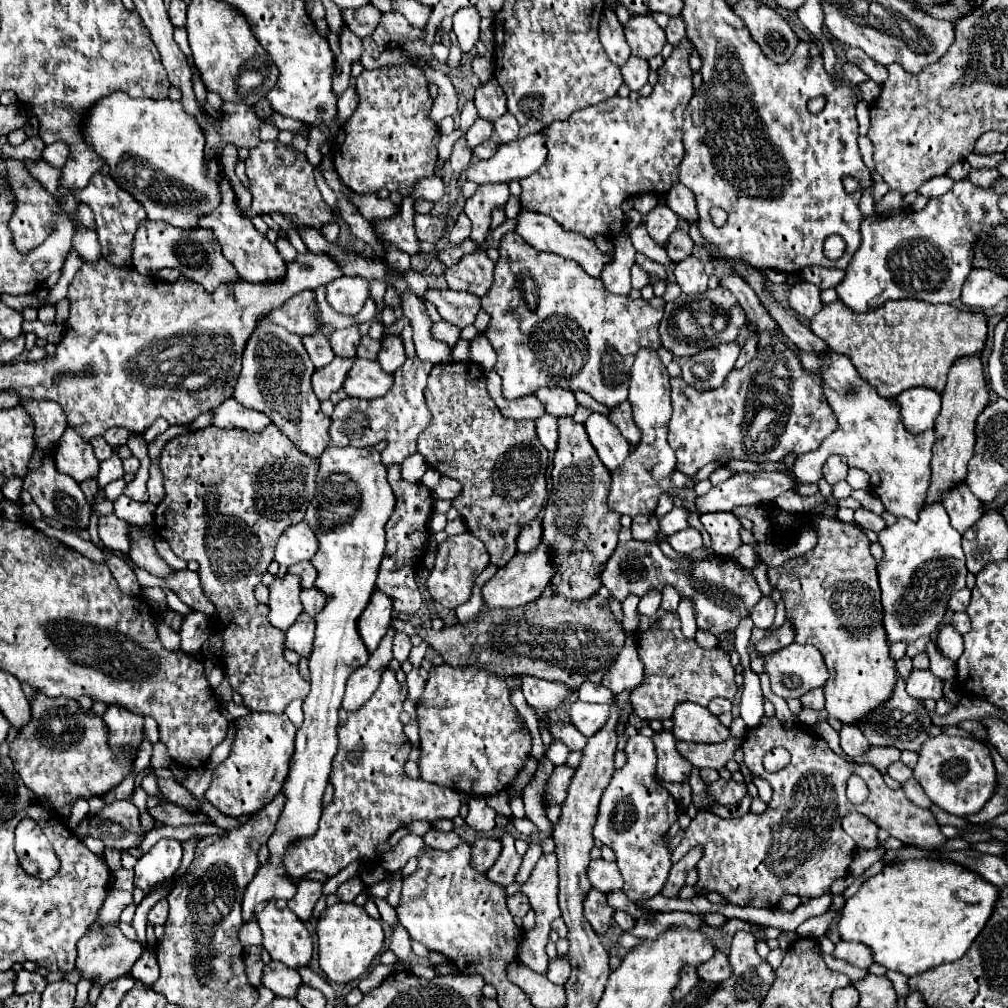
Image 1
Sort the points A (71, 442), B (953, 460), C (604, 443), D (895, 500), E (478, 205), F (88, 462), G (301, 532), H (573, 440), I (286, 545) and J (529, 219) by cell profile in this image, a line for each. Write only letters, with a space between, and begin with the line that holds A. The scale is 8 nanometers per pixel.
A F
B
C
D
E
G I
H
J

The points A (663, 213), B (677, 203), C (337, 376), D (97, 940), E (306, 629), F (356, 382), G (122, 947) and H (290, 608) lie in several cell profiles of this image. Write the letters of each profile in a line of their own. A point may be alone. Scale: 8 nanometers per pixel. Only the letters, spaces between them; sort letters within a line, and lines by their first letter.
A
B
C
D G
E
F
H

